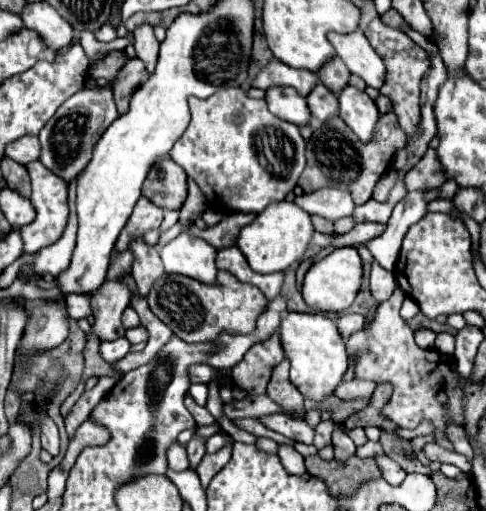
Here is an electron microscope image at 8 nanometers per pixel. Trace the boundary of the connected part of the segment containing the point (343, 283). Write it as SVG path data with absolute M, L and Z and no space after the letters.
M354 246L336 248L320 262L312 264L304 276L302 296L304 302L318 312L344 312L352 306L362 288L362 258Z

